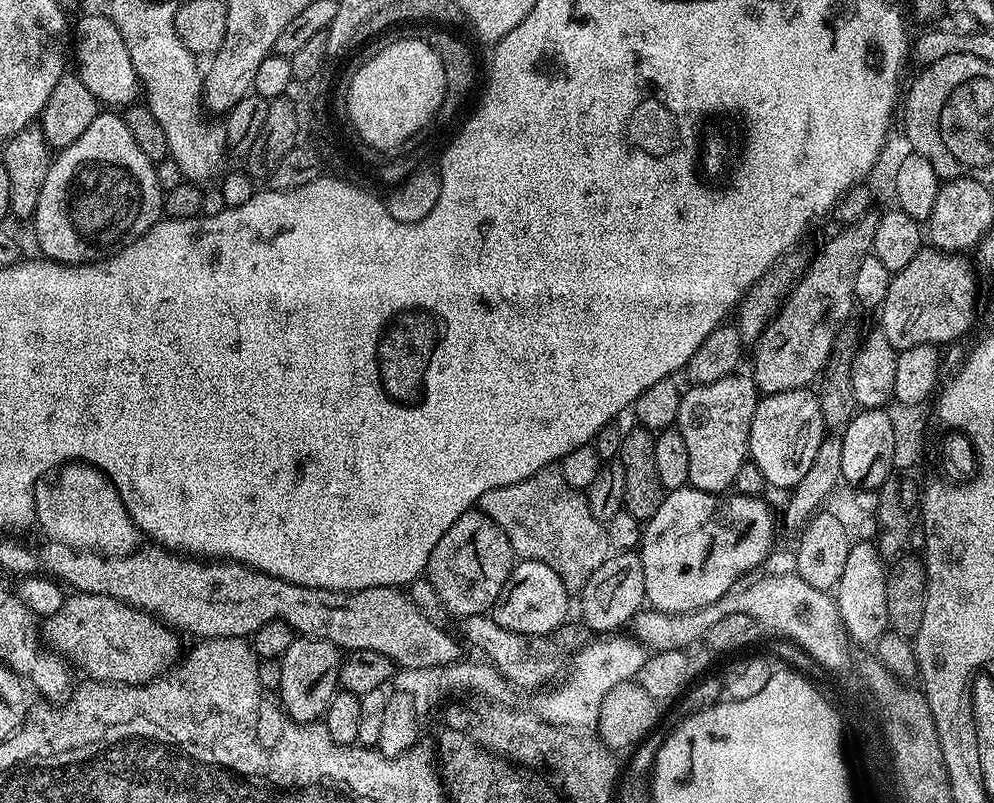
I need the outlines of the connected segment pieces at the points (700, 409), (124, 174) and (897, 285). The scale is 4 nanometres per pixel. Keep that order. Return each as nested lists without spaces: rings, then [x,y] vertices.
[[[740,375],[689,387],[678,410],[675,427],[679,428],[690,454],[688,484],[703,492],[727,493],[738,470],[749,459],[750,422],[754,418],[758,389],[751,375]]]
[[[104,111],[96,115],[90,126],[86,126],[86,134],[82,134],[82,138],[55,153],[48,165],[46,182],[42,182],[42,194],[38,194],[34,225],[39,255],[57,260],[60,264],[94,264],[105,260],[130,246],[130,242],[146,234],[146,230],[162,219],[164,193],[159,188],[156,164],[142,154],[123,115],[111,116],[111,111]]]
[[[931,246],[921,247],[920,253],[901,272],[893,275],[890,290],[886,290],[886,302],[878,310],[878,327],[884,331],[886,338],[890,338],[890,346],[897,350],[919,344],[945,346],[958,339],[976,316],[975,279],[973,265],[969,261],[967,264],[963,257],[945,254]]]

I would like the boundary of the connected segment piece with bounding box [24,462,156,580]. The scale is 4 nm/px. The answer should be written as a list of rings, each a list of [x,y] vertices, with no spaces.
[[[74,462],[63,467],[60,474],[52,487],[38,486],[33,492],[36,522],[42,526],[45,538],[38,546],[24,542],[24,552],[32,556],[32,568],[28,568],[31,575],[42,573],[60,580],[84,556],[96,556],[96,560],[132,560],[140,552],[152,552],[156,542],[146,539],[132,523],[119,492],[104,473],[92,465]]]

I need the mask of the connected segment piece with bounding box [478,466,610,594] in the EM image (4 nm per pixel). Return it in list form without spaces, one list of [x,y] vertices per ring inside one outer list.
[[[549,466],[530,474],[530,478],[522,478],[522,482],[514,482],[510,486],[498,486],[494,490],[486,490],[478,501],[479,511],[484,512],[510,538],[513,553],[520,560],[542,562],[562,578],[569,593],[578,594],[590,582],[590,574],[602,566],[602,562],[610,554],[608,539],[604,525],[590,514],[588,497],[577,488],[566,486],[566,478],[562,478],[559,467]]]

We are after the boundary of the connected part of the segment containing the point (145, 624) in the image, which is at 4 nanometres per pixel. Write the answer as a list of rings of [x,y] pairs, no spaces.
[[[76,592],[65,598],[62,610],[47,617],[46,634],[52,638],[51,645],[71,661],[77,660],[89,672],[87,675],[91,679],[114,684],[142,684],[152,680],[177,659],[176,651],[180,648],[179,642],[176,641],[177,633],[169,628],[165,621],[157,620],[149,612],[123,604],[121,600],[93,592]]]

